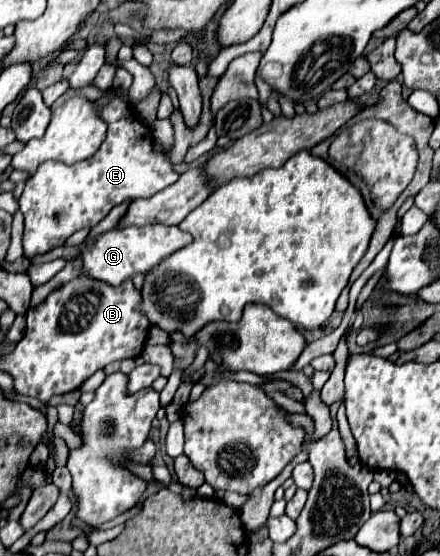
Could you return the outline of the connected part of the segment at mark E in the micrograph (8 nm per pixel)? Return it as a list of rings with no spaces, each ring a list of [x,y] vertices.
[[[108,98],[108,104],[102,108],[102,118],[108,122],[108,134],[106,142],[98,148],[98,152],[82,162],[76,162],[72,166],[64,162],[44,162],[32,178],[28,178],[24,192],[20,196],[20,212],[24,214],[24,256],[32,260],[36,254],[46,254],[48,250],[62,246],[76,230],[82,228],[94,228],[114,206],[126,202],[126,200],[138,200],[138,198],[150,198],[156,192],[164,190],[166,186],[174,184],[178,180],[178,172],[174,172],[172,162],[164,158],[162,152],[154,148],[152,132],[146,124],[142,124],[128,108],[126,102],[120,98]]]

